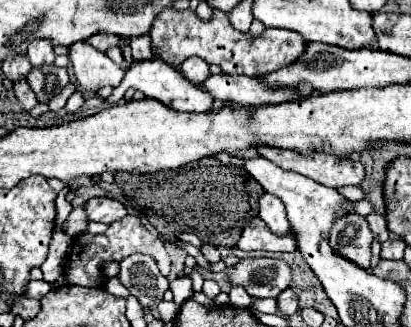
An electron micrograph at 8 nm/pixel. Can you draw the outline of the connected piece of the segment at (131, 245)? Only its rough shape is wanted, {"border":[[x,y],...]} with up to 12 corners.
{"border":[[127,214],[107,232],[75,238],[69,284],[101,286],[103,264],[135,252],[169,274],[163,240]]}

